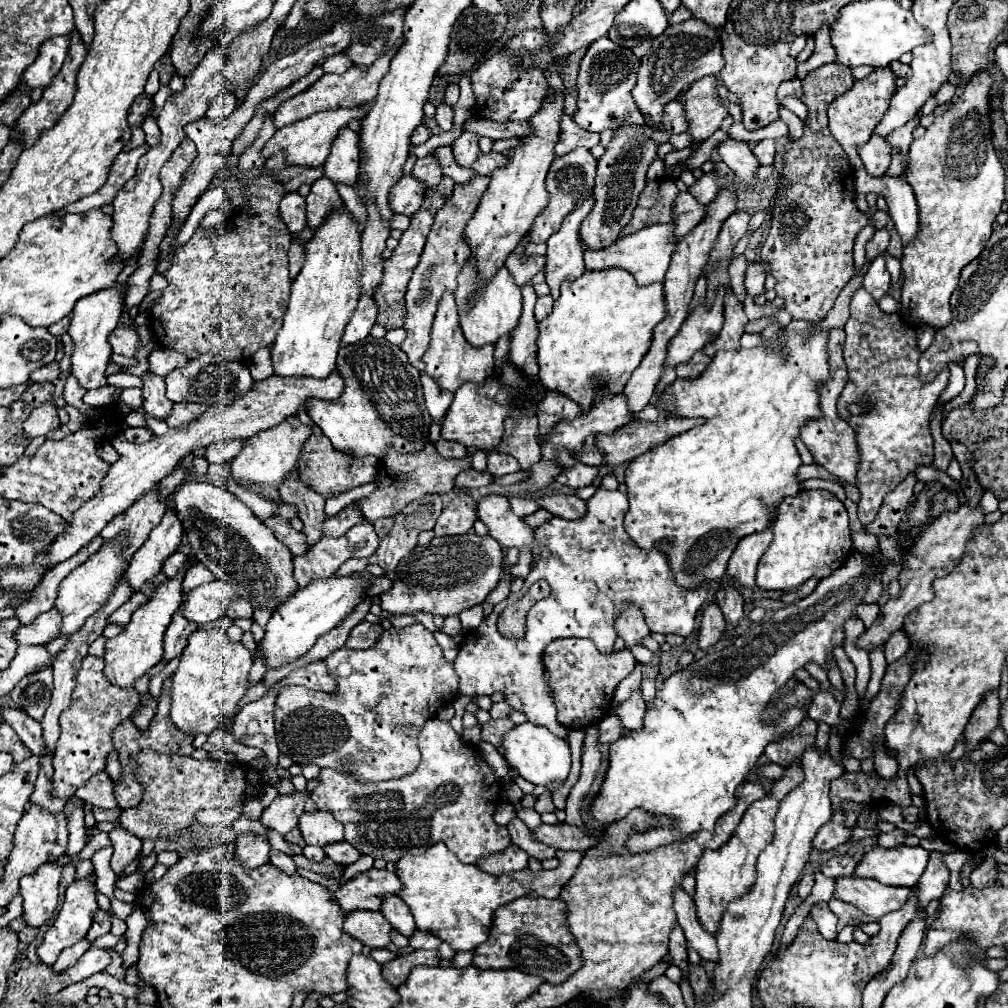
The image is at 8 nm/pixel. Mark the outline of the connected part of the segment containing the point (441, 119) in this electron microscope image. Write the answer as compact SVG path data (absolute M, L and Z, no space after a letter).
M438 104L436 106L436 122L442 130L450 130L452 128L452 108L448 104Z

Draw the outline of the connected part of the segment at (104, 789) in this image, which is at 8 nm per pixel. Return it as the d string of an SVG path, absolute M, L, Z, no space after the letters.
M104 770L98 772L96 776L92 776L92 780L88 780L88 784L80 786L74 796L92 806L118 808L118 800L114 796L114 782L110 780L110 776Z

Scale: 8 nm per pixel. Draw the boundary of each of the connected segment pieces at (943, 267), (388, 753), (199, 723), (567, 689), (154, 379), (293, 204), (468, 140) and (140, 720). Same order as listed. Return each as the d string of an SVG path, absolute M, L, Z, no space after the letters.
M978 72L966 84L962 96L942 114L936 116L932 126L926 128L926 134L910 144L910 172L908 184L912 186L918 208L920 208L920 232L912 246L904 248L902 256L902 310L916 318L924 320L930 326L948 326L952 320L950 296L958 284L960 270L972 262L990 238L992 224L1000 214L1004 202L1004 182L1006 174L1000 164L1000 158L992 146L992 118L990 118L990 88L994 76L988 72Z
M412 624L406 628L390 628L380 634L380 640L368 650L340 648L334 650L324 664L336 682L334 692L312 690L306 686L284 686L278 688L274 720L276 738L280 754L290 756L296 764L316 764L320 768L332 768L352 776L360 784L376 784L384 780L396 780L420 764L418 734L428 718L454 702L458 696L458 676L454 662L448 662L438 646L436 638L422 624Z
M196 630L188 638L182 662L172 676L172 708L170 720L186 734L212 734L220 726L222 716L234 716L238 704L248 692L248 672L252 654L240 642L230 642L226 630Z
M559 638L546 648L544 666L550 678L550 688L556 698L558 722L562 726L576 728L580 720L586 720L586 726L592 726L612 712L610 706L614 690L618 682L634 670L636 660L628 648L622 652L602 654L589 639Z
M148 374L142 378L144 380L144 386L142 386L142 400L144 400L144 412L152 418L158 418L158 420L166 420L168 418L168 412L172 412L172 404L168 398L166 398L166 384L164 384L164 378L162 376L156 376L156 374Z
M290 192L280 202L280 218L290 234L298 234L306 226L306 200L298 192Z
M462 132L462 136L452 142L452 152L460 166L470 168L470 164L476 162L476 158L480 156L478 136L474 132Z
M146 694L146 696L140 696L140 706L144 706L144 710L140 712L140 716L134 718L134 724L136 728L140 728L140 732L146 732L156 716L156 702L152 700L150 694Z

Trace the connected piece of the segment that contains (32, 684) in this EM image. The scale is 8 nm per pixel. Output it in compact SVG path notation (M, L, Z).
M44 668L40 672L34 672L16 684L12 690L12 700L18 708L22 708L26 714L30 714L34 720L42 720L52 694L52 668Z

